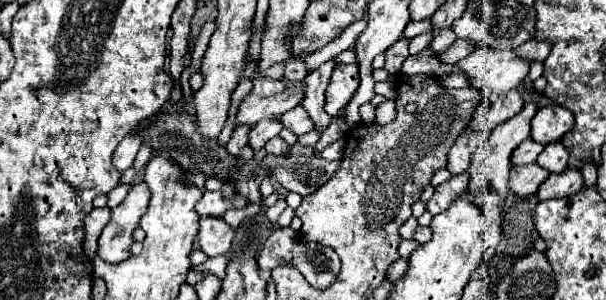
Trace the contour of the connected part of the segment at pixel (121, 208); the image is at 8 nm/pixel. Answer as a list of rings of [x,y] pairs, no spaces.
[[[144,180],[132,184],[128,196],[112,208],[112,220],[102,230],[98,240],[98,256],[110,264],[130,258],[130,246],[134,242],[132,232],[138,228],[140,218],[146,214],[150,190]]]

